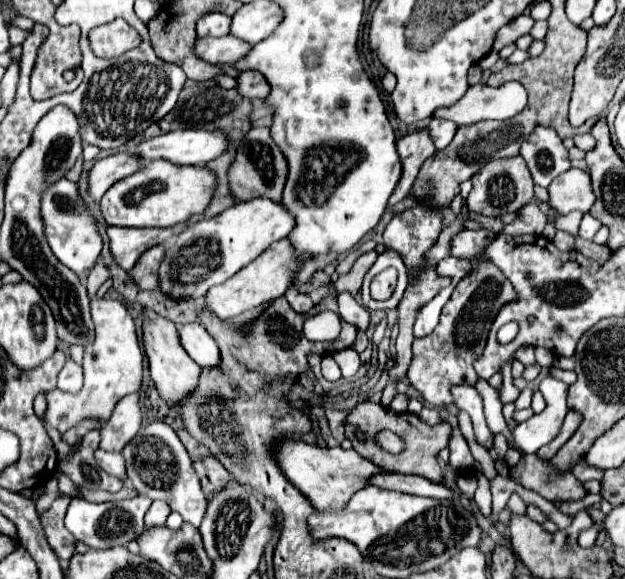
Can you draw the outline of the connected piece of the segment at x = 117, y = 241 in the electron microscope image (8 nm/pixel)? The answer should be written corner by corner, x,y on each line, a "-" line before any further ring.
186,225
170,227
170,229
122,229
122,227
106,227
106,235
110,239
110,253
118,267
130,271
142,251
164,243
178,235
178,231
186,229

